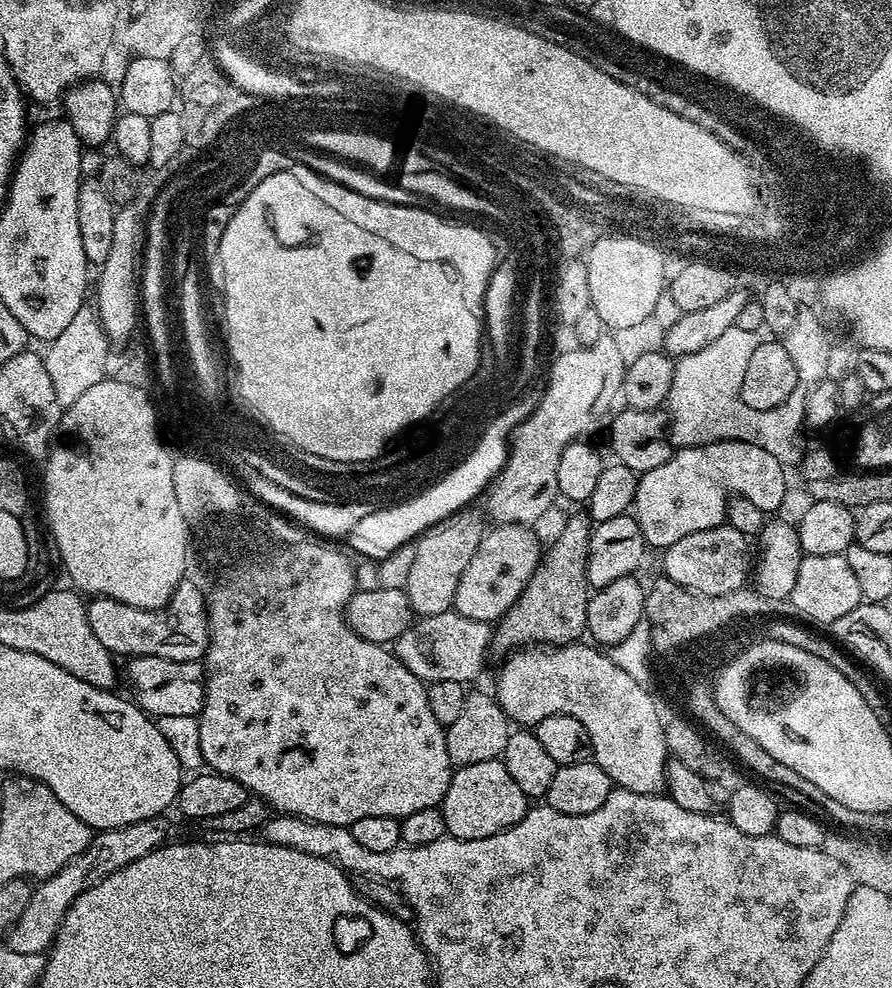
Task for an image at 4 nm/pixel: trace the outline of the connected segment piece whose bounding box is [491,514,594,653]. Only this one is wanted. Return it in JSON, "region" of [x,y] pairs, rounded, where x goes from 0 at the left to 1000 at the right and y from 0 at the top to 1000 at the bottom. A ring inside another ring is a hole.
{"region":[[[638,521],[635,534],[626,547],[612,555],[605,564],[605,571],[599,577],[590,597],[572,613],[572,617],[562,623],[552,641],[550,659],[570,660],[593,654],[627,654],[645,652],[656,643],[658,634],[658,611],[661,602],[661,592],[657,585],[657,569],[659,568],[659,545],[664,541],[666,530],[658,521]]]}

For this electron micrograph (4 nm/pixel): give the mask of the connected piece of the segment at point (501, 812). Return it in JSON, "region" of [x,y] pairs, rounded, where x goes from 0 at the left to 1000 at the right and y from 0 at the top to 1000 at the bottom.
{"region":[[[559,768],[512,776],[498,805],[496,821],[503,846],[515,850],[535,850],[576,836],[592,823],[593,817],[594,807],[585,804],[585,799],[567,780],[564,768]]]}

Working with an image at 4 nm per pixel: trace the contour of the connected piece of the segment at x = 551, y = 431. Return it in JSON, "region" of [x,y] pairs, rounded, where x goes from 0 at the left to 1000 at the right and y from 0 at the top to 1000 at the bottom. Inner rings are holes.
{"region":[[[674,339],[665,348],[645,350],[630,357],[614,381],[612,377],[603,411],[574,438],[570,465],[546,499],[545,518],[556,530],[596,532],[609,517],[620,513],[626,506],[626,467],[630,455],[664,437],[660,430],[677,417],[682,405],[692,408],[686,397],[697,397],[702,360],[700,364],[698,354],[682,340],[685,339]]]}

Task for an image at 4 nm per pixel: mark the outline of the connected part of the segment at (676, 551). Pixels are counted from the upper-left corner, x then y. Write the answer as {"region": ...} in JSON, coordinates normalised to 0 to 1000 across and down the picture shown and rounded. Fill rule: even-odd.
{"region":[[[816,528],[807,530],[804,534],[769,540],[769,545],[760,545],[760,549],[743,556],[743,582],[774,599],[799,604],[816,602],[840,590],[839,551],[840,544],[821,534]]]}

